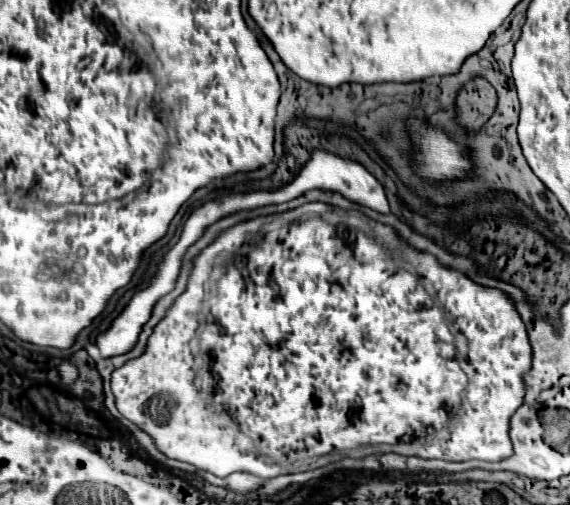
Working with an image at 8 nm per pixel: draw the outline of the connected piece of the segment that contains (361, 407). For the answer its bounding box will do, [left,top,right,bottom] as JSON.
[111,203,533,479]

